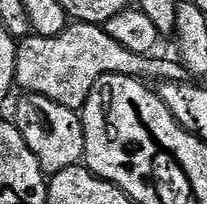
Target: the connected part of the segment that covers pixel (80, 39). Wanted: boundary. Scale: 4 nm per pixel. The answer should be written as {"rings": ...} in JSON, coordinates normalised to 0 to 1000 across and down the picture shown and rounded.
{"rings":[[[372,108],[319,123],[314,152],[285,176],[145,176],[97,191],[82,235],[77,417],[126,461],[227,471],[227,490],[266,490],[266,510],[304,510],[324,529],[386,544],[420,471],[440,471],[440,431],[459,431],[473,392],[522,363],[589,363],[686,392],[744,382],[744,407],[758,412],[918,397],[913,338],[850,279],[758,279],[614,255],[594,216],[517,176],[502,137]]]}

